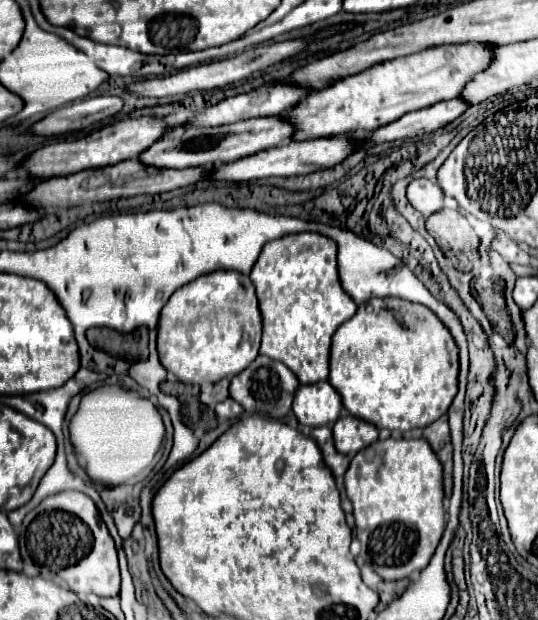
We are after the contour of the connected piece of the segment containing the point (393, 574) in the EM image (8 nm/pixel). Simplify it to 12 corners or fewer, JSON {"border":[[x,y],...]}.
{"border":[[426,438],[376,440],[346,472],[360,558],[384,580],[444,534]]}

